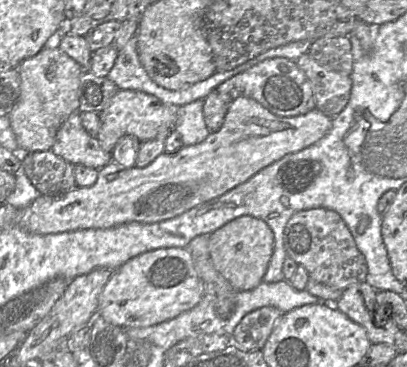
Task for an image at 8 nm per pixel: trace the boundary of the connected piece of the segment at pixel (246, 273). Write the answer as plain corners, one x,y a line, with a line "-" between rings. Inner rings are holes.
249,215
236,218
209,235
209,253
215,269
238,292
251,290
263,281
273,249
271,228
265,221

